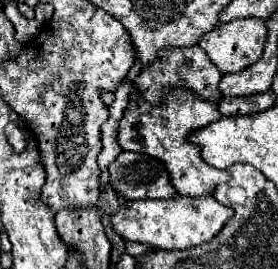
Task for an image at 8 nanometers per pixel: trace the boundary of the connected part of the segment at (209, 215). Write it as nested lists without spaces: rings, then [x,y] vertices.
[[[174,196],[168,200],[134,200],[126,202],[112,218],[110,224],[122,240],[146,244],[154,250],[186,250],[200,246],[204,242],[210,242],[226,224],[226,220],[232,216],[230,208],[220,204],[212,196],[204,198],[186,198],[186,196]]]

